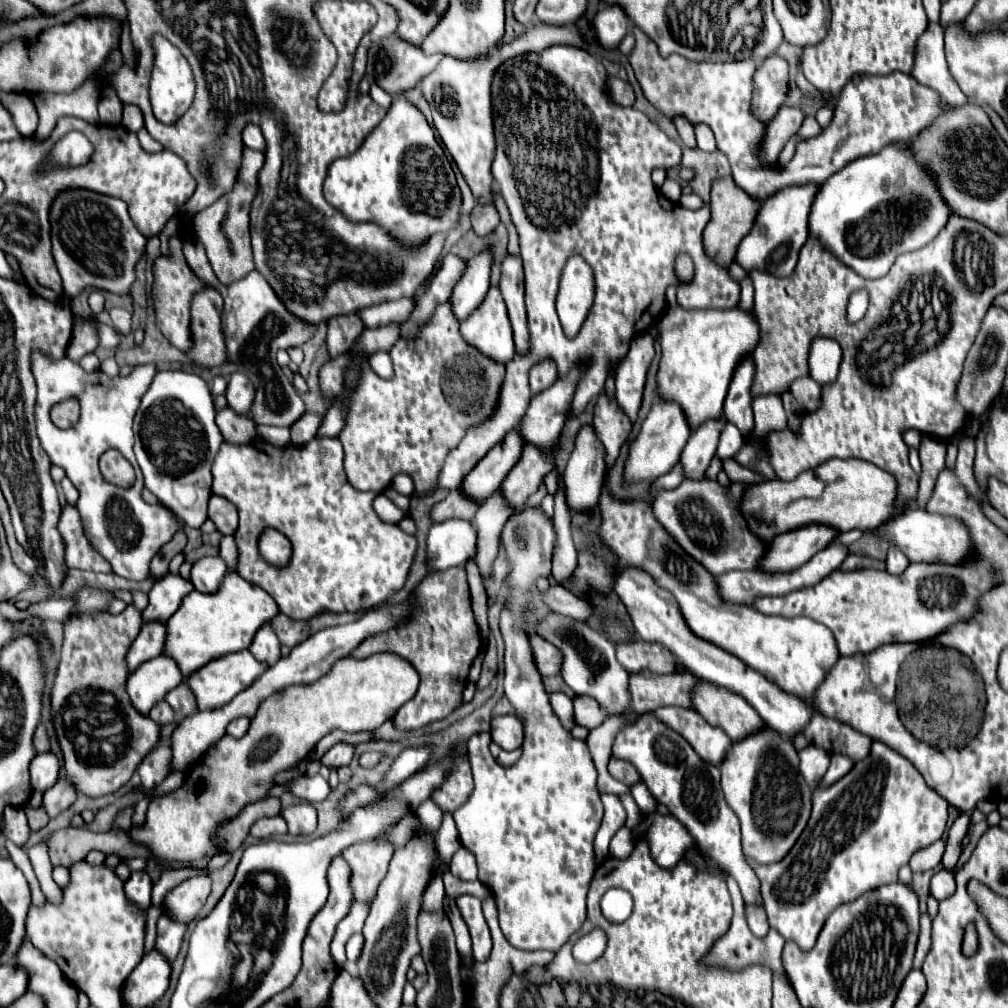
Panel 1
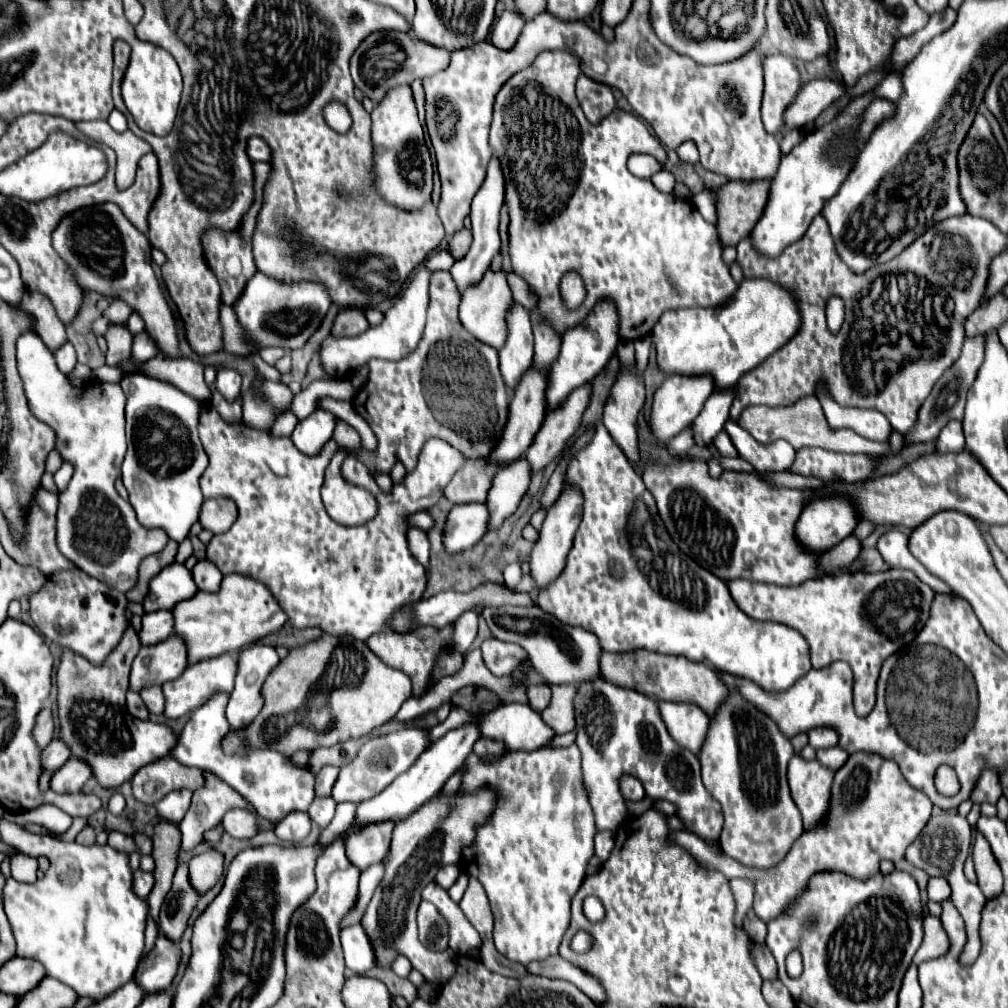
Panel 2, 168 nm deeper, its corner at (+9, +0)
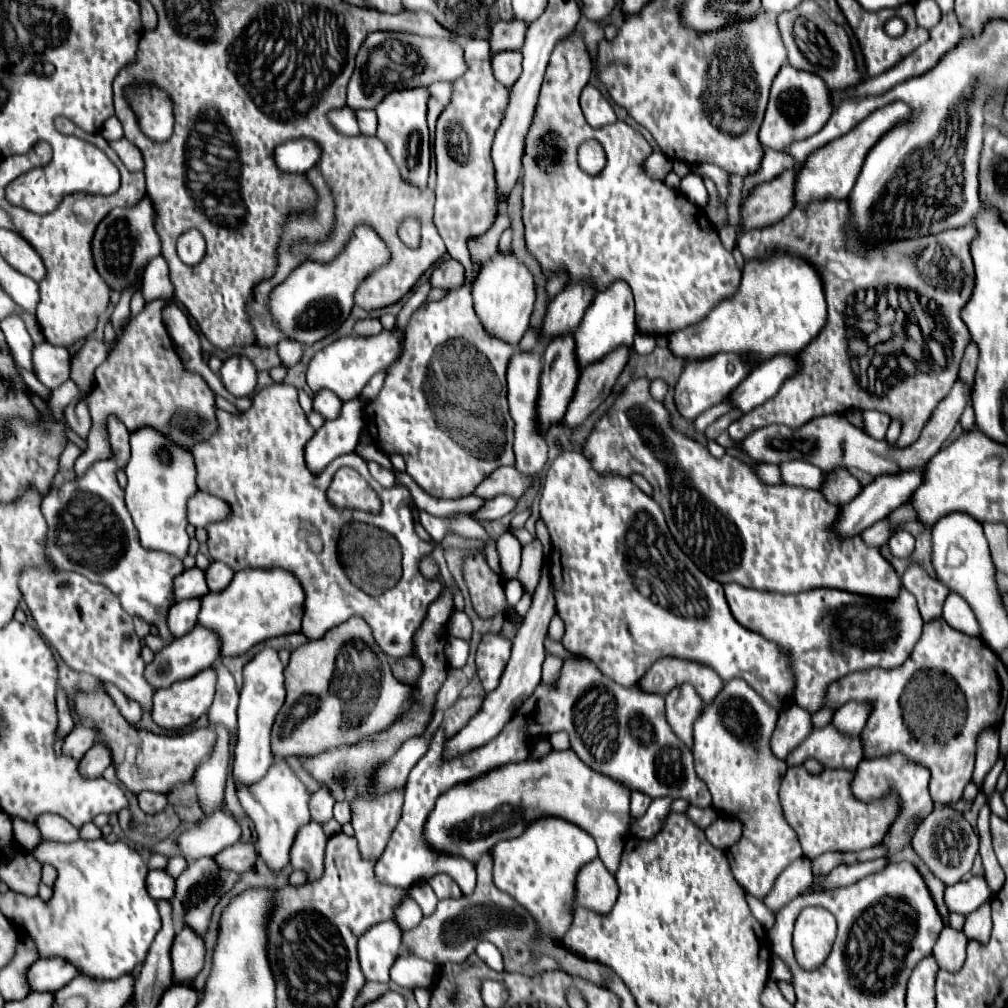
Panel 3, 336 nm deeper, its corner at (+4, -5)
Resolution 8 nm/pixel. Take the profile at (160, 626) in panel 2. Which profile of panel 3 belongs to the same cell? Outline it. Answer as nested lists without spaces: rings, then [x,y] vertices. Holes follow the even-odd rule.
[[[182,600],[182,602],[176,602],[172,608],[170,608],[170,614],[168,614],[168,626],[170,626],[170,632],[180,638],[184,636],[186,632],[190,632],[196,622],[198,622],[198,602],[200,600]]]

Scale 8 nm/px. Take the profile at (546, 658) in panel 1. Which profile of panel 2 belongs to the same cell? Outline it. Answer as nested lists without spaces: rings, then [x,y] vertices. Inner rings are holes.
[[[491,637],[483,643],[483,661],[495,677],[505,677],[513,673],[521,661],[529,661],[529,655],[517,643],[507,643]]]

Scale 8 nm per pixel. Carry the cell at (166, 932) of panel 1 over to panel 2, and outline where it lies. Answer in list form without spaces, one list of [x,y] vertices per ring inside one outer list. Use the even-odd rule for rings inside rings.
[[[187,863],[177,867],[173,887],[167,893],[161,913],[159,913],[159,933],[169,937],[169,941],[177,943],[187,927],[189,915],[199,899],[199,893],[189,885],[187,879]]]

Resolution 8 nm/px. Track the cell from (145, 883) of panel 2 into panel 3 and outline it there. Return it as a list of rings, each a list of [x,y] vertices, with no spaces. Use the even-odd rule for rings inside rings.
[[[150,870],[146,878],[148,894],[154,900],[172,900],[174,898],[174,878],[166,870]]]

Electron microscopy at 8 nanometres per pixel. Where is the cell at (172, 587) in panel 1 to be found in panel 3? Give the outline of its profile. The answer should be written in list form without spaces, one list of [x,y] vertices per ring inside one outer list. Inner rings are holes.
[[[190,568],[184,570],[176,580],[174,580],[174,598],[176,600],[186,600],[186,598],[202,598],[208,594],[206,586],[206,576],[204,570],[200,568]]]

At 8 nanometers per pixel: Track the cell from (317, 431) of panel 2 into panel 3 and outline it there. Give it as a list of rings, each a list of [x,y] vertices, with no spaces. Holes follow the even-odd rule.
[[[356,398],[356,400],[350,400],[350,402],[344,404],[342,414],[340,414],[336,420],[326,422],[320,430],[316,430],[314,438],[312,438],[312,440],[308,442],[308,446],[306,446],[306,462],[308,462],[308,468],[310,468],[312,472],[320,472],[320,470],[324,470],[324,466],[328,466],[334,458],[338,458],[338,456],[342,456],[342,454],[354,452],[362,428],[364,428],[364,402],[362,402],[360,398]]]

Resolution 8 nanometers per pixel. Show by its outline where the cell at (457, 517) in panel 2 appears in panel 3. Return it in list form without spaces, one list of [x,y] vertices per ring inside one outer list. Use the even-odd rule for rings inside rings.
[[[500,494],[500,496],[494,496],[492,500],[486,502],[486,506],[476,514],[476,520],[480,518],[480,522],[484,520],[496,520],[496,518],[502,518],[506,514],[510,514],[514,508],[516,508],[516,498],[510,498],[506,494]]]

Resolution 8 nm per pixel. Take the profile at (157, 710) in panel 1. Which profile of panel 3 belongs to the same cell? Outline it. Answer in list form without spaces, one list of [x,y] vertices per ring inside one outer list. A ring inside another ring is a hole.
[[[104,684],[104,688],[106,688],[106,692],[110,694],[112,702],[118,706],[120,714],[122,714],[130,724],[136,724],[136,722],[140,720],[140,716],[142,716],[142,710],[140,710],[138,702],[134,702],[134,700],[130,700],[130,698],[126,698],[126,694],[122,694],[116,686]]]

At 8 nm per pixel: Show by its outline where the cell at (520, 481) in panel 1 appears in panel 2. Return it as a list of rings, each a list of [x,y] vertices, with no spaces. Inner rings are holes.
[[[583,385],[581,389],[575,389],[559,409],[553,409],[545,415],[533,445],[525,453],[525,459],[531,465],[531,473],[545,469],[555,457],[561,455],[567,439],[577,431],[581,423],[587,401],[589,385]]]

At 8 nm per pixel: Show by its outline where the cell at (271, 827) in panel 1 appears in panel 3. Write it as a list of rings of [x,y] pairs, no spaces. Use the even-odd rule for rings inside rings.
[[[214,810],[212,814],[202,816],[196,826],[186,828],[176,838],[176,844],[182,856],[186,856],[188,860],[196,860],[202,856],[212,858],[234,842],[240,842],[240,834],[242,830],[230,814]]]

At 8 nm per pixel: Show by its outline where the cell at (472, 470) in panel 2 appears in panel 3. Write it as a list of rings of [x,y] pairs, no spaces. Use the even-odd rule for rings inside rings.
[[[498,468],[494,470],[494,474],[490,474],[478,488],[476,488],[476,496],[480,498],[494,498],[496,494],[510,494],[514,498],[522,498],[530,486],[534,484],[534,478],[522,478],[522,474],[518,474],[516,468]]]

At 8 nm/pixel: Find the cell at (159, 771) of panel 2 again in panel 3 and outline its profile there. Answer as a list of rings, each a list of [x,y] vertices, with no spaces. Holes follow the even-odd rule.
[[[140,792],[138,794],[138,804],[140,804],[142,812],[156,814],[156,812],[164,810],[164,806],[168,804],[168,796],[166,794],[156,794],[156,792]]]

